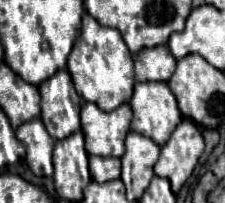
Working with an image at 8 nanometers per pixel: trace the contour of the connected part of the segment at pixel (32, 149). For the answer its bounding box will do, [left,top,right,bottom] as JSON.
[16,119,54,177]

